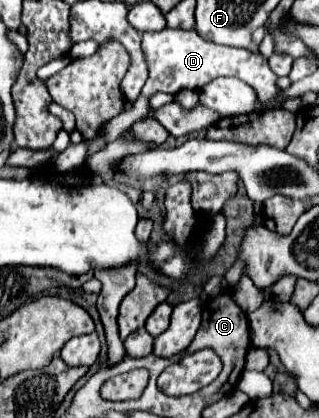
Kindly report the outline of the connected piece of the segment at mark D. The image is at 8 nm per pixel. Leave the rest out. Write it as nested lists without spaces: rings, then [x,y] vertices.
[[[167,27],[157,33],[143,33],[143,51],[145,51],[147,67],[149,67],[149,79],[143,85],[133,107],[103,125],[102,135],[107,144],[116,140],[133,123],[150,113],[149,97],[155,95],[157,91],[175,95],[181,89],[199,89],[215,77],[237,77],[237,79],[245,81],[249,87],[253,87],[257,99],[261,103],[265,103],[269,109],[283,107],[283,103],[287,101],[287,99],[279,97],[281,89],[277,87],[277,75],[273,75],[273,71],[269,69],[267,59],[263,55],[255,55],[255,53],[239,49],[239,47],[227,47],[227,45],[217,45],[217,43],[205,41],[197,35],[195,29],[185,31],[185,29],[169,29]]]

